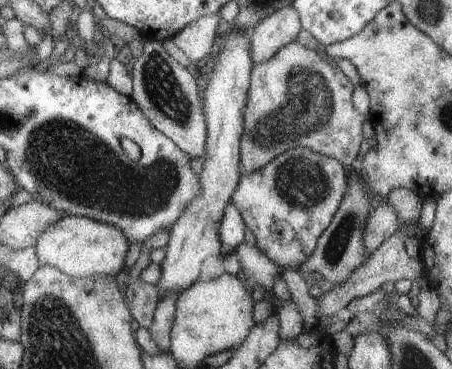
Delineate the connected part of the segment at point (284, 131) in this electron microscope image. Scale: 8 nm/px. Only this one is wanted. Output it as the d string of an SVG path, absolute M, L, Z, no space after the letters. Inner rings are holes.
M294 41L281 46L266 62L251 68L247 97L242 113L239 138L239 174L244 175L260 168L282 151L306 147L318 154L336 159L350 169L359 160L358 145L364 138L361 128L365 118L351 101L353 86L335 62L308 50Z

